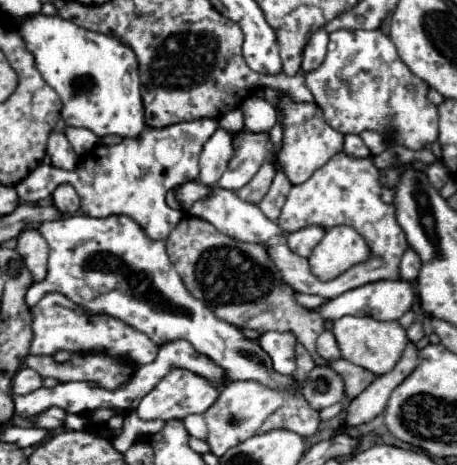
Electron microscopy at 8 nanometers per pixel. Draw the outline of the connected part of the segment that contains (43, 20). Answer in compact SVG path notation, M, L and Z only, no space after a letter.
M33 15L21 21L17 31L33 53L39 73L61 97L61 117L67 125L85 127L97 137L137 137L145 129L137 57L127 45L115 37L87 31L59 15Z

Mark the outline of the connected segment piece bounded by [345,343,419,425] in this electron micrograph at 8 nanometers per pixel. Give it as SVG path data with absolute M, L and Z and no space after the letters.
M407 343L401 359L397 361L397 365L385 373L375 377L375 381L359 395L355 397L349 407L347 407L347 417L345 423L347 425L363 425L371 419L375 419L387 405L387 399L391 395L391 391L413 373L413 369L417 367L417 349L413 343Z

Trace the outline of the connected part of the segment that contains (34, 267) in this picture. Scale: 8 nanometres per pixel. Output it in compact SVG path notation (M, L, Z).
M35 229L23 231L19 235L19 239L17 239L17 253L23 257L23 261L25 261L27 269L31 271L35 283L45 279L49 247L47 247L45 239Z

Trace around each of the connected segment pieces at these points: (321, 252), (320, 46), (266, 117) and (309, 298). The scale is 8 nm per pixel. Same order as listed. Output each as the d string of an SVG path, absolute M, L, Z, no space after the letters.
M339 225L327 229L325 237L309 255L309 265L321 281L329 281L367 257L369 247L363 237L353 227Z
M317 29L311 35L311 39L303 51L303 71L311 71L321 65L321 61L325 59L325 53L327 53L327 41L329 41L329 35L325 29Z
M249 97L241 105L243 115L245 115L245 129L247 131L257 131L257 133L269 133L273 123L277 123L277 111L271 103L259 99L259 97Z
M297 293L295 299L297 299L297 303L301 303L303 307L309 307L309 309L317 309L317 307L321 307L321 305L327 303L327 301L325 301L323 297L319 297L319 295L305 295L305 293Z

